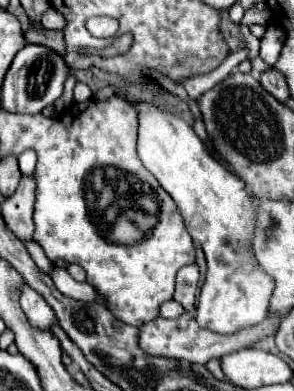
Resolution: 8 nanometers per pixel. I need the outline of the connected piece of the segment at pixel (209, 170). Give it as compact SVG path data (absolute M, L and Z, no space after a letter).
M130 101L130 107L138 113L138 157L178 203L186 229L206 253L208 273L196 307L198 325L212 333L232 335L260 323L268 313L274 285L254 255L248 253L254 233L254 213L258 209L256 197L246 191L246 183L240 177L226 171L208 155L200 137L182 117L144 101Z

